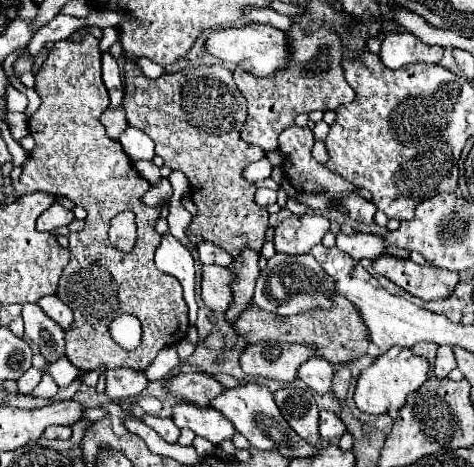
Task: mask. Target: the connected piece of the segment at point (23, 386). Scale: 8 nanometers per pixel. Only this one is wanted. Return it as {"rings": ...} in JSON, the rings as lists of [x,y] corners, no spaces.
{"rings":[[[30,367],[16,383],[18,383],[18,391],[20,393],[32,393],[32,389],[40,383],[40,379],[42,379],[42,373],[38,371],[38,369],[34,369],[34,367]]]}

